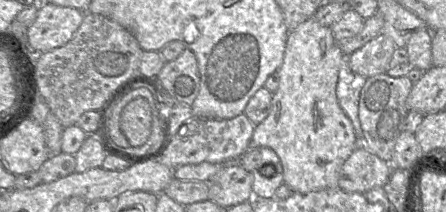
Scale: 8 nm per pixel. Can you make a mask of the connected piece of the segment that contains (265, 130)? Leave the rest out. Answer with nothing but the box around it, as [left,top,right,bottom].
[249,17,359,193]

